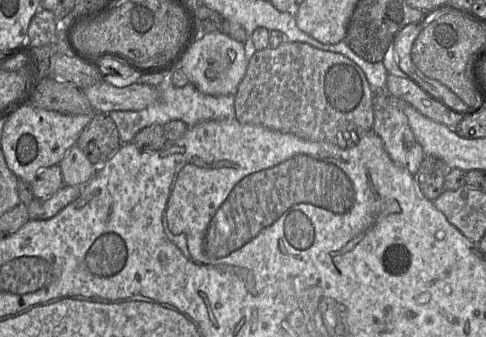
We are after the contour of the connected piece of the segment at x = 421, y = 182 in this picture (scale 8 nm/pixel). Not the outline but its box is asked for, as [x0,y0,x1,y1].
[413,157,451,200]

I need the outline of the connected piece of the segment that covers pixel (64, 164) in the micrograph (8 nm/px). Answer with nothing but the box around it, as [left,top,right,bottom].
[59,145,97,186]

